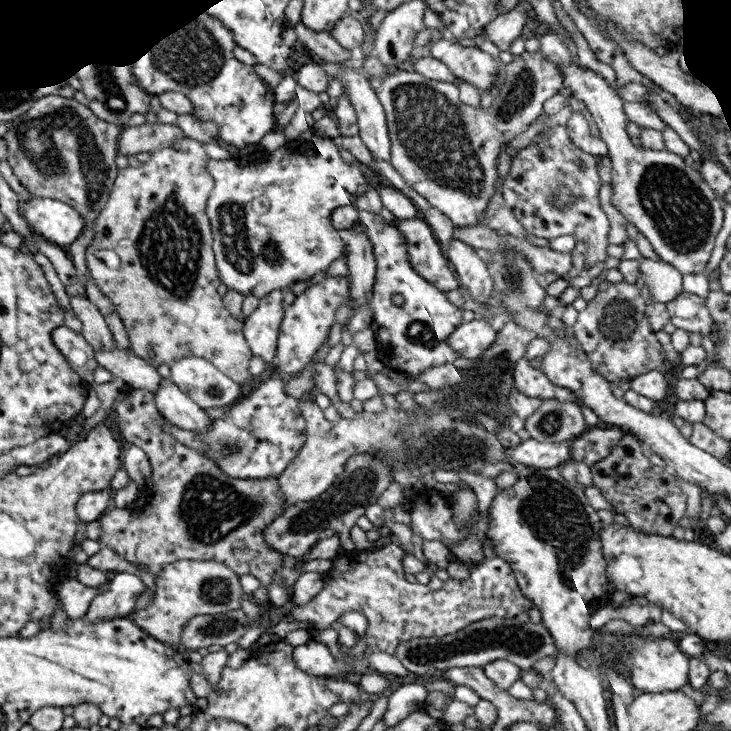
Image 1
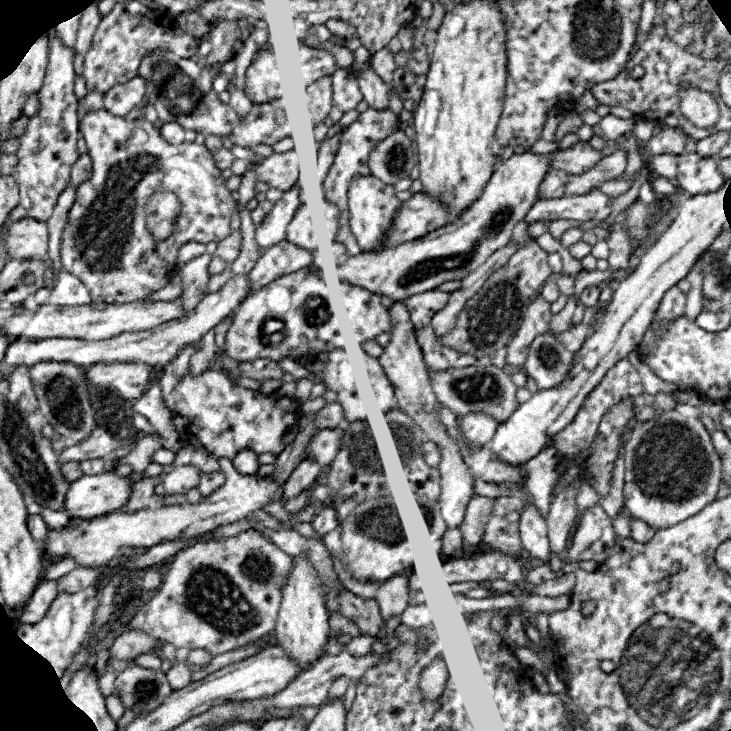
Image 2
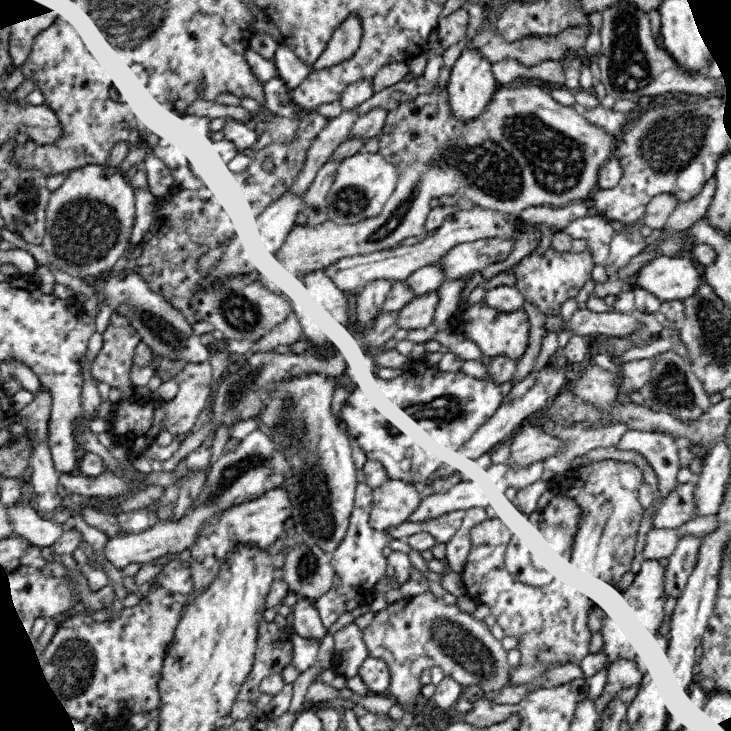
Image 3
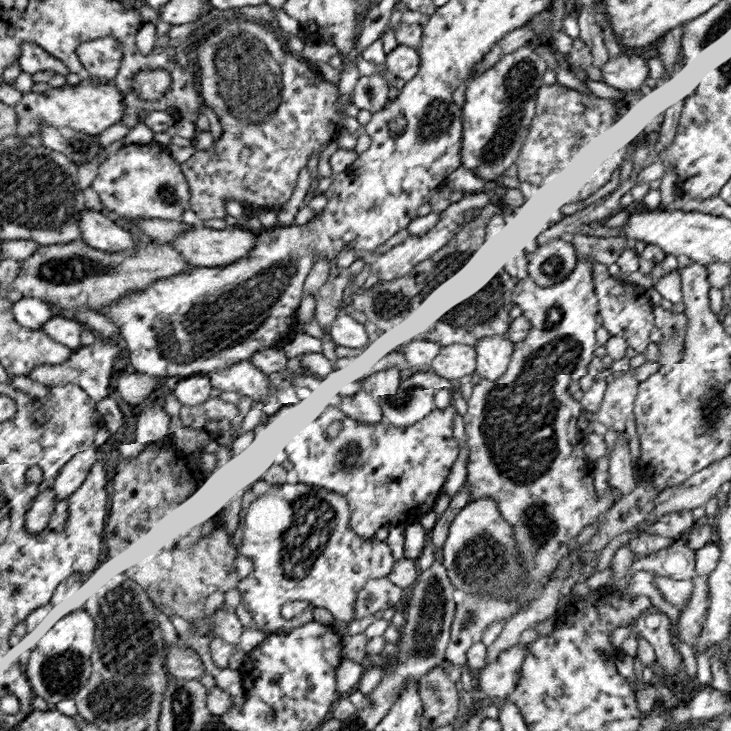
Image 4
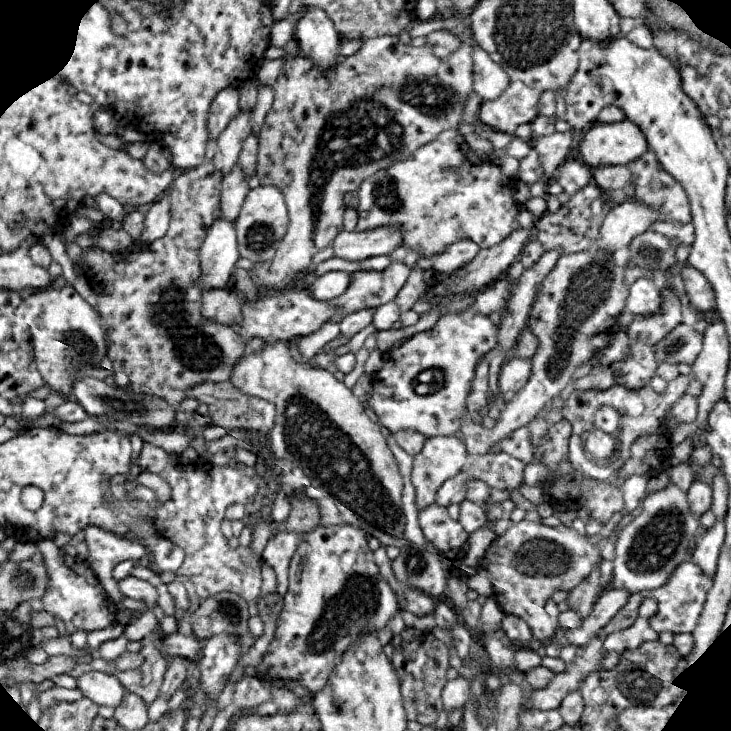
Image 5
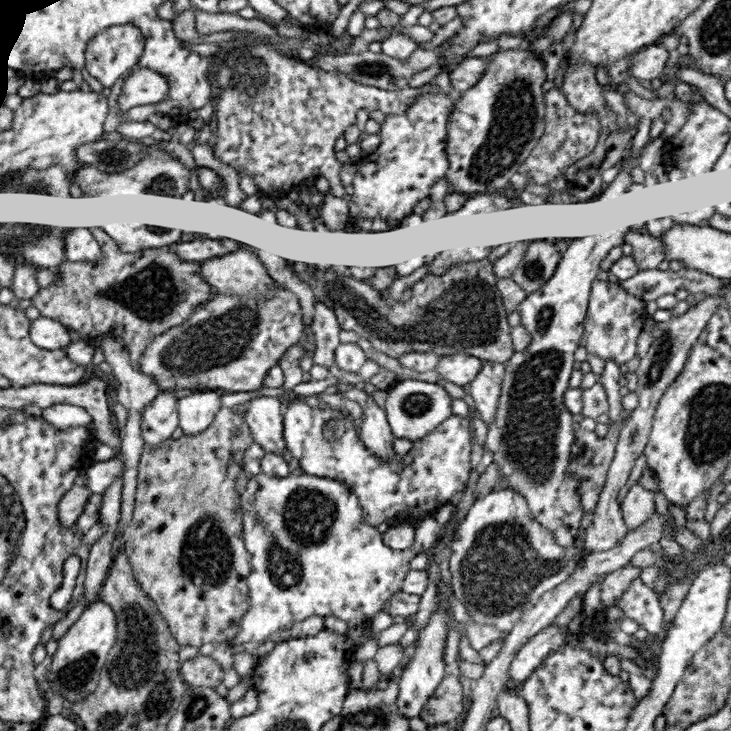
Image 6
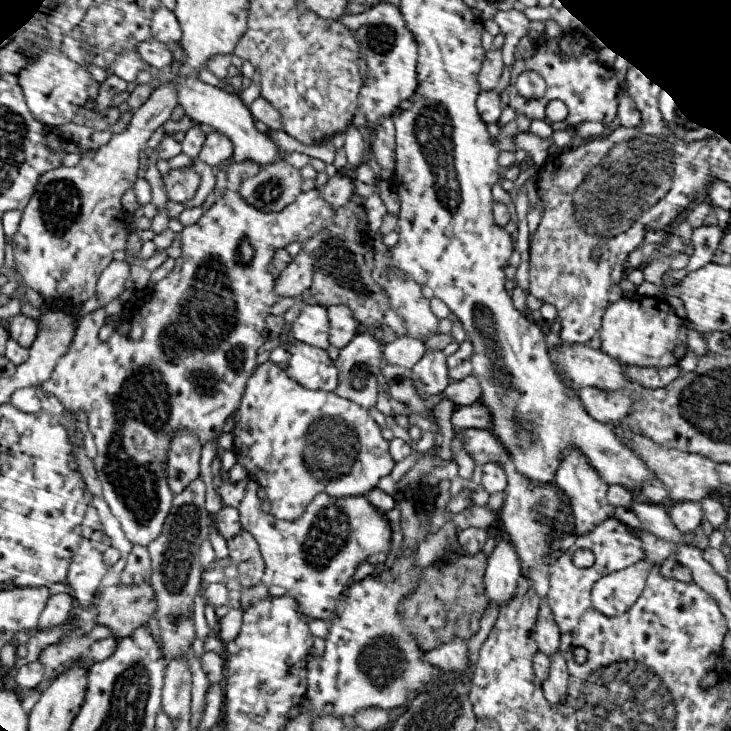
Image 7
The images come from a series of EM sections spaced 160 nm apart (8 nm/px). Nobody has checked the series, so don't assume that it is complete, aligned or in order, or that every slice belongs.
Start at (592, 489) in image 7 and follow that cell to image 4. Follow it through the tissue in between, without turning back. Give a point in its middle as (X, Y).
(90, 368)

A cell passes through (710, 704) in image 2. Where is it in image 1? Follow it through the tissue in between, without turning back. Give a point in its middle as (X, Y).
(24, 525)

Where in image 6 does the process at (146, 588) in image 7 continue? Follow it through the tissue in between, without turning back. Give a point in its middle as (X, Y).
(446, 703)

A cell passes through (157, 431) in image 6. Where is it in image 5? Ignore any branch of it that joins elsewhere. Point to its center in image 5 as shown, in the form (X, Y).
(220, 256)

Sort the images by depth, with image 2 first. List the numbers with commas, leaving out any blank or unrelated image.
2, 3, 5, 1, 6, 4, 7

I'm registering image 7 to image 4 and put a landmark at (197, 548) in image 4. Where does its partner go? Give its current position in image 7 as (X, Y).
(413, 600)

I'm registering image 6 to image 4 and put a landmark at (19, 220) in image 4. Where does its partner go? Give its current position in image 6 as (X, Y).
(23, 249)

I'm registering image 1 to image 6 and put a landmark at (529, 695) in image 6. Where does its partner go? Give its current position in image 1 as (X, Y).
(423, 6)

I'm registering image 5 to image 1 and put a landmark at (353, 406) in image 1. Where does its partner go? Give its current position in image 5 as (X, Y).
(322, 365)

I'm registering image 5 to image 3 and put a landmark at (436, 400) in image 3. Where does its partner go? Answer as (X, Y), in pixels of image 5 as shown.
(434, 368)

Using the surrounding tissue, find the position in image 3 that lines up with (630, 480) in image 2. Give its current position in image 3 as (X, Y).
(122, 218)

